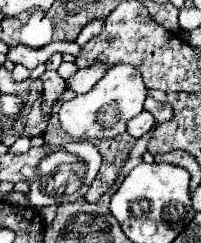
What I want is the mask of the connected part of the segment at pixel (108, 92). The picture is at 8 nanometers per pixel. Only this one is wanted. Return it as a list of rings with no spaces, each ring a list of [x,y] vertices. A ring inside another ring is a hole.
[[[117,64],[93,86],[91,92],[79,94],[73,100],[65,102],[59,110],[59,120],[63,130],[75,140],[91,138],[115,138],[127,130],[127,122],[143,112],[143,102],[147,98],[147,88],[141,80],[141,74],[129,64]]]

